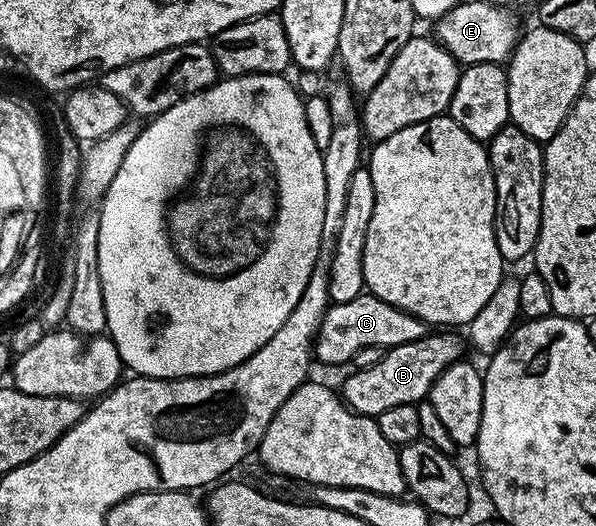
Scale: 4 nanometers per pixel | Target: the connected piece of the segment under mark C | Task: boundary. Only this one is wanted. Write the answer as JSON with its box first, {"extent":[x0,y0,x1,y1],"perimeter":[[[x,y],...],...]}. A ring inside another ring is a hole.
{"extent":[313,294,428,364],"perimeter":[[[364,294],[353,298],[353,302],[341,302],[328,307],[315,336],[313,356],[321,363],[346,364],[351,362],[363,347],[379,347],[384,350],[396,348],[405,342],[417,342],[428,335],[428,332],[428,325],[413,314],[397,306],[389,306],[389,302],[381,302],[381,298]]]}

